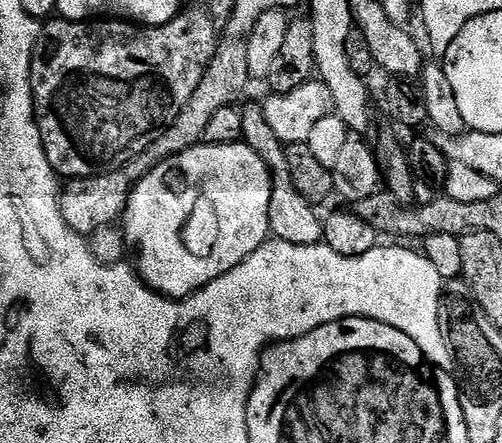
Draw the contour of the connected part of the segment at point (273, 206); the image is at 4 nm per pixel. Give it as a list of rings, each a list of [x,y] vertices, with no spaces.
[[[245,105],[242,109],[243,145],[250,147],[268,165],[272,173],[272,191],[270,192],[270,234],[273,239],[286,244],[299,246],[319,246],[324,236],[324,223],[321,215],[316,215],[317,207],[308,202],[302,192],[298,192],[294,184],[294,176],[290,176],[290,164],[286,164],[285,143],[274,136],[270,124],[266,124],[266,112],[263,105]]]

